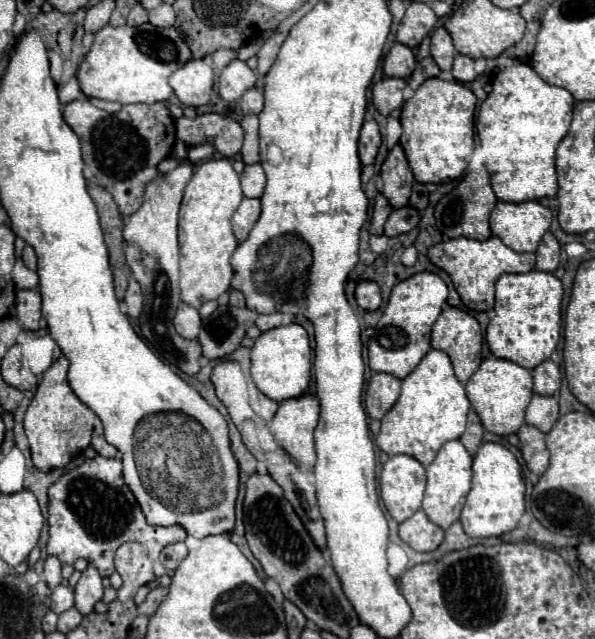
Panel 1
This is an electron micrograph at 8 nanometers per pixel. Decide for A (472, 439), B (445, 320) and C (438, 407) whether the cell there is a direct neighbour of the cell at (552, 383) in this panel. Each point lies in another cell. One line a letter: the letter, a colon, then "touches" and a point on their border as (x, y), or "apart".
A: apart
B: apart
C: apart

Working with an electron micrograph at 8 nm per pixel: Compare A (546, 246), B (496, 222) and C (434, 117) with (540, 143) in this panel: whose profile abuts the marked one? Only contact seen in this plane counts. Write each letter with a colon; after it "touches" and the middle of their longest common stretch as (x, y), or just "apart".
A: apart
B: touches (518, 202)
C: touches (475, 121)

